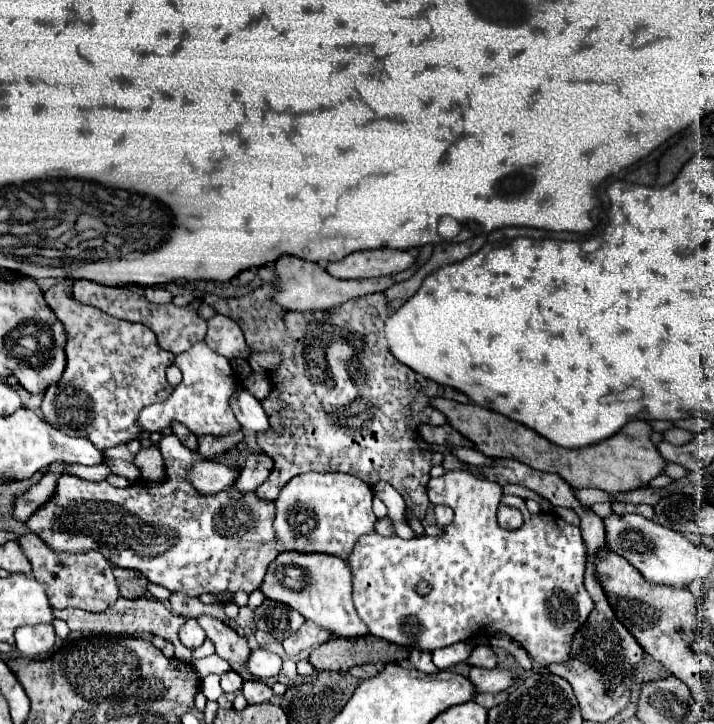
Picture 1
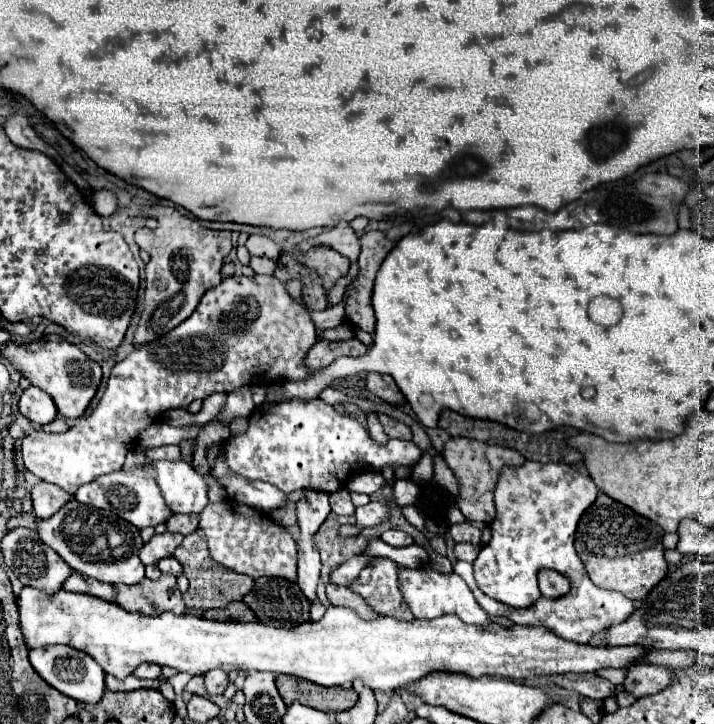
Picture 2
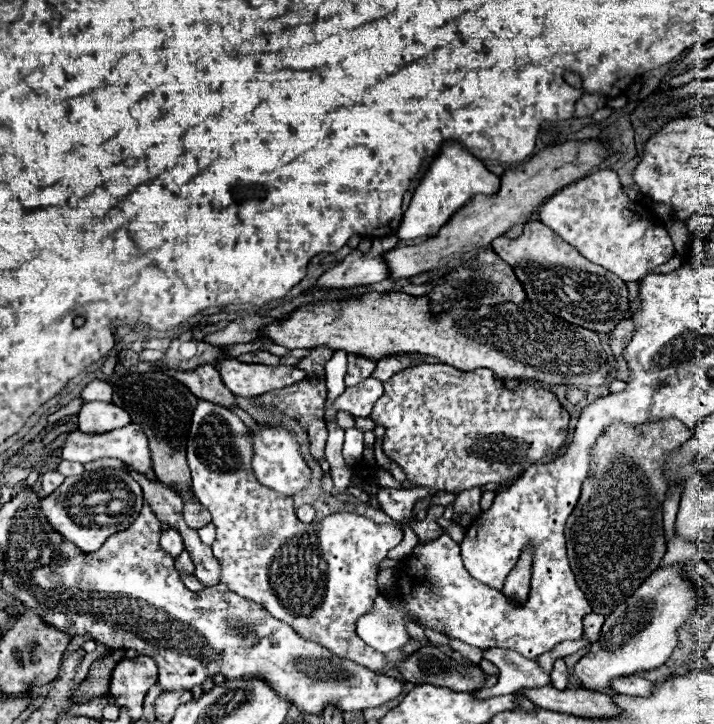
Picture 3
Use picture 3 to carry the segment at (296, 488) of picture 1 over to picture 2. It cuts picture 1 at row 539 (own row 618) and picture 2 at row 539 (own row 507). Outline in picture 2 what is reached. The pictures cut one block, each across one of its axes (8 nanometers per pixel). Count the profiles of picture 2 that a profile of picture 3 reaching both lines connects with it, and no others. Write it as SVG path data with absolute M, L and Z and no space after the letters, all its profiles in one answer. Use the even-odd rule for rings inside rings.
M230 498L216 504L210 502L200 512L200 530L204 532L210 558L216 564L252 578L276 576L296 580L296 542L286 528L274 524L264 512L256 512L254 508Z

